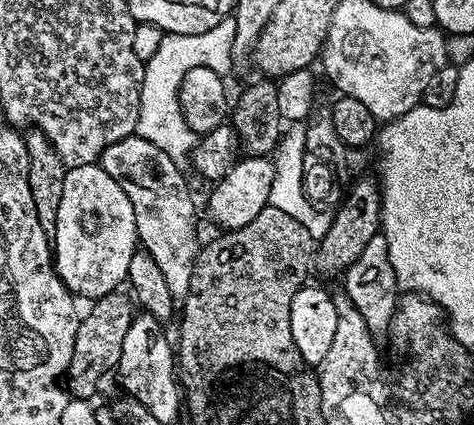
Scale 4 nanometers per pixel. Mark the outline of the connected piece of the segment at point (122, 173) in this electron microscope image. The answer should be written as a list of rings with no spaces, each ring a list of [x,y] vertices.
[[[135,133],[126,136],[121,142],[107,147],[102,152],[99,165],[106,170],[107,174],[121,186],[135,214],[136,234],[138,243],[142,249],[150,254],[155,264],[165,276],[169,290],[174,301],[181,302],[188,293],[189,280],[192,277],[192,267],[195,265],[196,254],[201,247],[201,239],[197,236],[197,212],[195,204],[189,194],[189,186],[186,178],[179,170],[178,161],[169,158],[169,154],[157,149],[147,139],[143,139]]]

